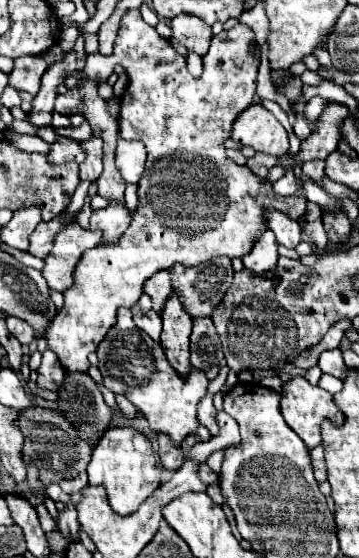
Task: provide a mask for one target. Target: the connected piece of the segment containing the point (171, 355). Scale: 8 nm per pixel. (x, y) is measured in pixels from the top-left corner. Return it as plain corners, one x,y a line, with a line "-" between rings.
171,293
171,297
165,301
161,321
163,321
161,345
165,349
165,355
181,375
187,375
191,371
189,363
191,315
183,309
183,303
175,293

